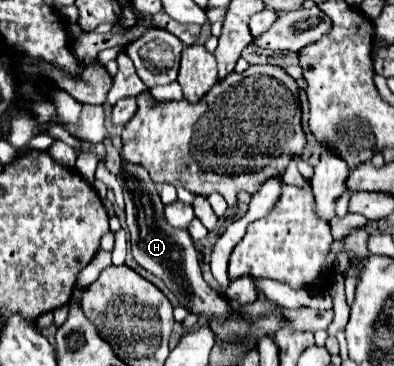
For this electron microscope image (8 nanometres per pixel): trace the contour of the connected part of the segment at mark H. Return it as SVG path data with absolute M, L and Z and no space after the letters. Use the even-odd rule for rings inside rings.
M124 164L122 172L116 176L126 200L126 224L132 242L132 254L140 266L148 272L160 276L164 284L178 296L182 306L188 306L192 312L200 314L200 322L214 322L216 318L224 318L228 314L228 304L204 282L198 254L188 230L172 228L164 218L164 204L156 190L156 184L150 180L148 172L140 164Z

